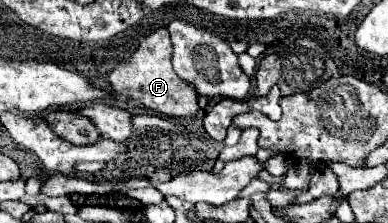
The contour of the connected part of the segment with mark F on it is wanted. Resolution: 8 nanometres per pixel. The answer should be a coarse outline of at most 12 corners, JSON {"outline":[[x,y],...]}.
{"outline":[[166,27],[110,73],[118,95],[166,117],[198,111]]}

